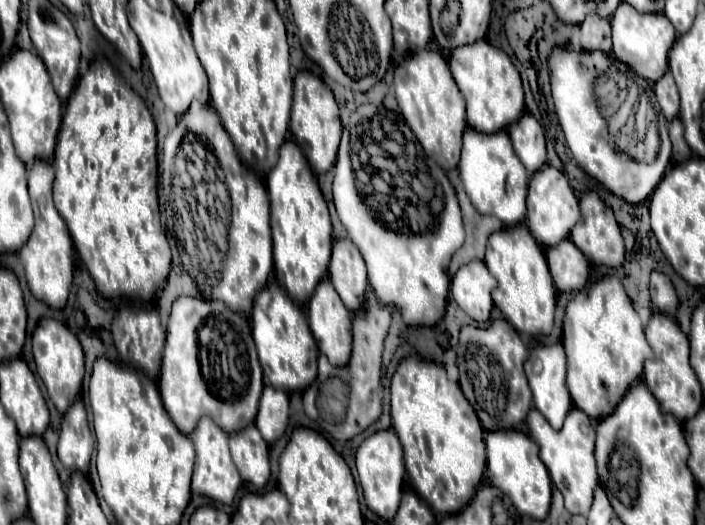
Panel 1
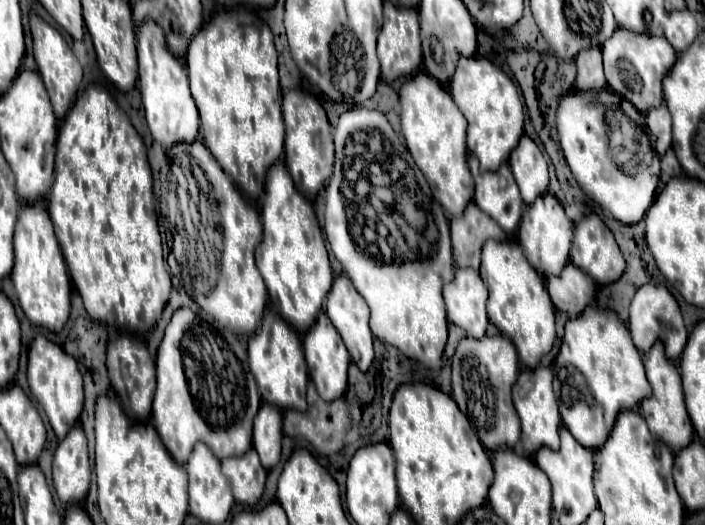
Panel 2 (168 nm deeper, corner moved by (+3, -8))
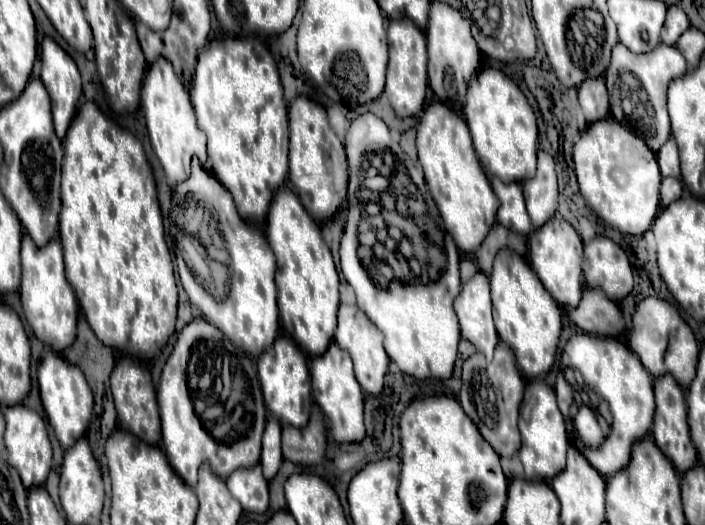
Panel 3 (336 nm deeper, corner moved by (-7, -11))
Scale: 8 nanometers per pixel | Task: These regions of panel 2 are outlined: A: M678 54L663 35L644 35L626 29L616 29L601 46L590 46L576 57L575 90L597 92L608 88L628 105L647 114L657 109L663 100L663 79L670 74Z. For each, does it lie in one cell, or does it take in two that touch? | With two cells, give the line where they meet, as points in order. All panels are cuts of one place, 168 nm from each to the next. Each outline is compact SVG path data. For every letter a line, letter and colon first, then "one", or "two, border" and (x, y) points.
A: two, border (601, 46), (603, 74), (608, 87)

